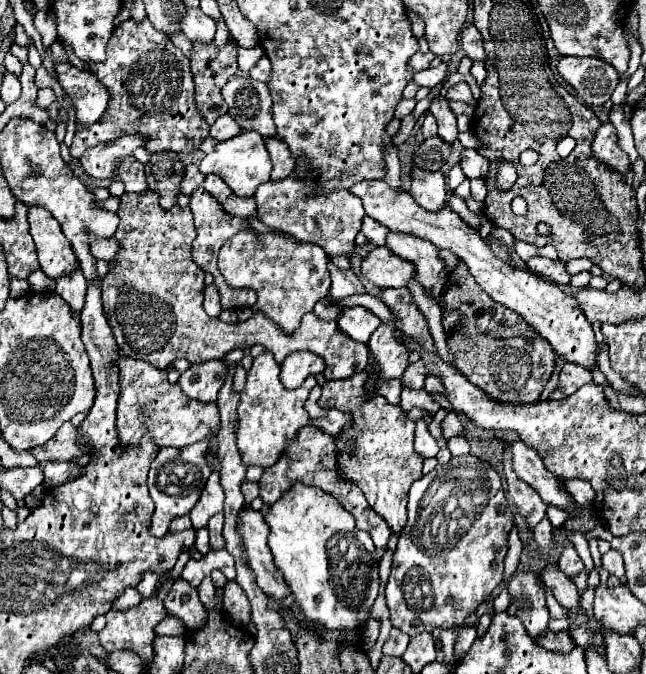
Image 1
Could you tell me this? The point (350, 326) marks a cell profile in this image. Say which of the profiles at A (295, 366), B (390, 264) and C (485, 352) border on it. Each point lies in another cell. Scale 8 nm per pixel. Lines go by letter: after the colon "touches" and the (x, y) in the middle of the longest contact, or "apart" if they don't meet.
A: apart
B: apart
C: apart

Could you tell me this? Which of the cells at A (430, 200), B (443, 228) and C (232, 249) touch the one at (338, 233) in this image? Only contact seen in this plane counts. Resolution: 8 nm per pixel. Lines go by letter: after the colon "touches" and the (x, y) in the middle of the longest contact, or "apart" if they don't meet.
A: apart
B: touches (360, 200)
C: touches (306, 242)

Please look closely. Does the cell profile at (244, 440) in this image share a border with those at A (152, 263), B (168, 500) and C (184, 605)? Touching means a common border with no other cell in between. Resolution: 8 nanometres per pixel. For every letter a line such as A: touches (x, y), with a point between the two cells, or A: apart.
A: touches (273, 356)
B: apart
C: apart

